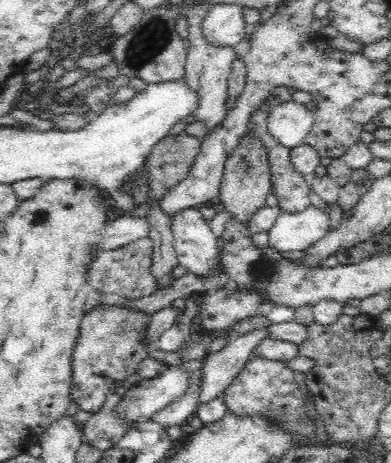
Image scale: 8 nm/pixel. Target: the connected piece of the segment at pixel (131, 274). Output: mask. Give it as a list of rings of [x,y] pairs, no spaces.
[[[150,237],[136,240],[114,250],[100,249],[96,259],[87,273],[90,289],[106,294],[119,294],[129,300],[140,299],[158,290],[157,277],[152,271],[153,242]]]

